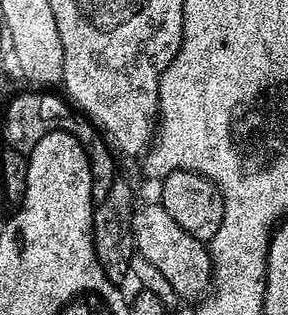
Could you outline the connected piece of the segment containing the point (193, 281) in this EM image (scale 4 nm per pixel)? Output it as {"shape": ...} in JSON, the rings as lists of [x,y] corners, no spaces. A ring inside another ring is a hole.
{"shape":[[[162,204],[139,208],[140,206],[132,213],[129,223],[138,257],[149,260],[153,268],[158,268],[161,276],[165,276],[165,280],[173,284],[173,292],[180,299],[198,299],[206,295],[213,277],[210,249],[201,240],[189,236],[189,232],[185,232],[185,228],[181,228],[181,224],[177,224],[177,220],[173,220],[169,212],[165,212]]]}

